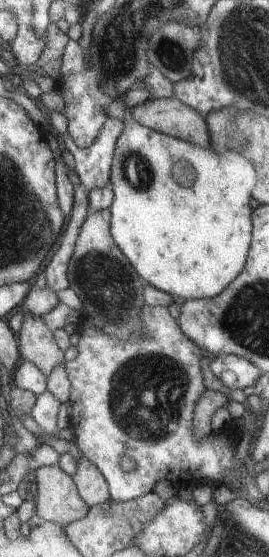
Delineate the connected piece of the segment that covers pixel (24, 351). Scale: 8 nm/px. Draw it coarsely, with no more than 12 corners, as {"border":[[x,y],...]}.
{"border":[[23,314],[20,355],[48,377],[65,362],[42,316]]}

